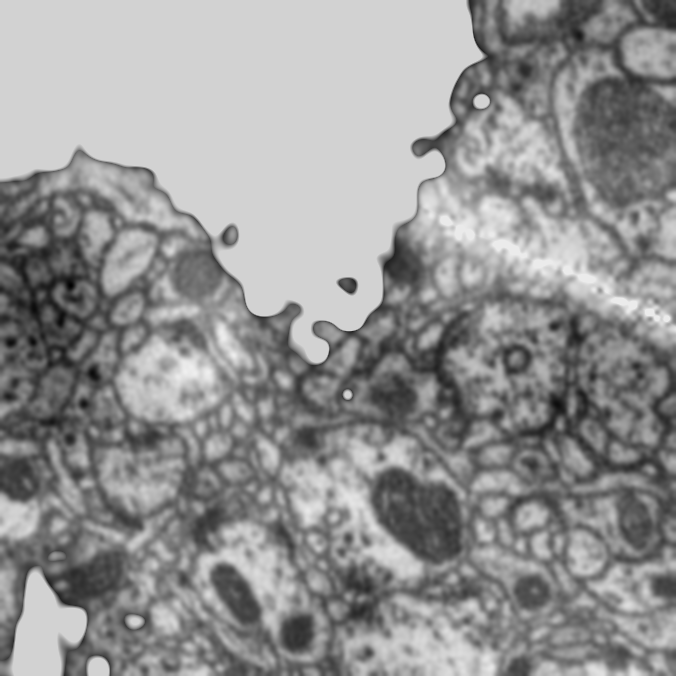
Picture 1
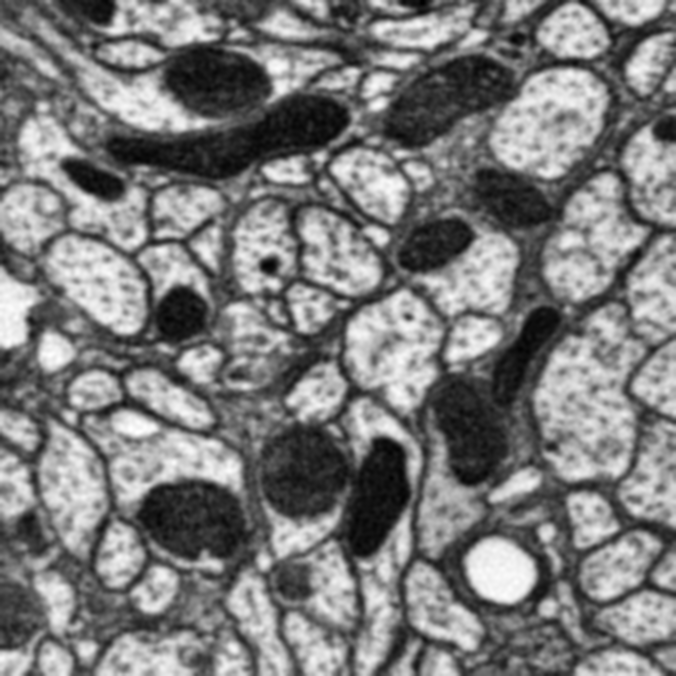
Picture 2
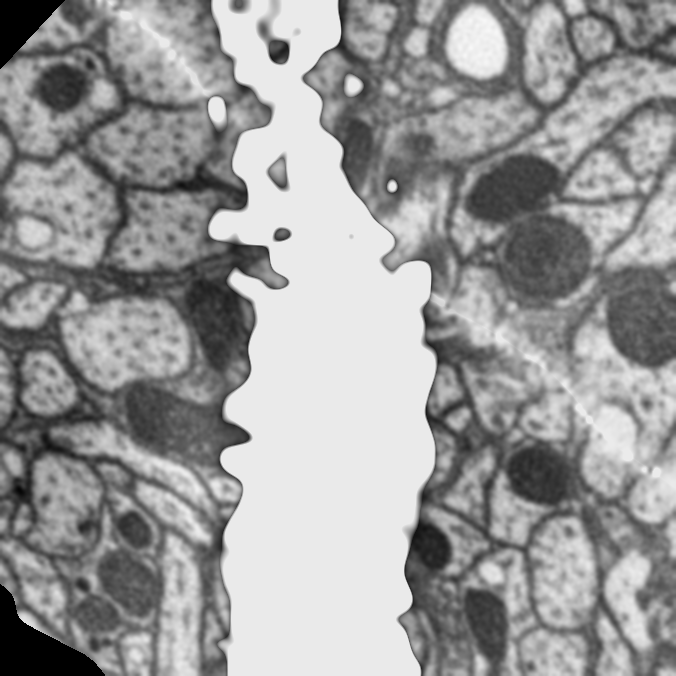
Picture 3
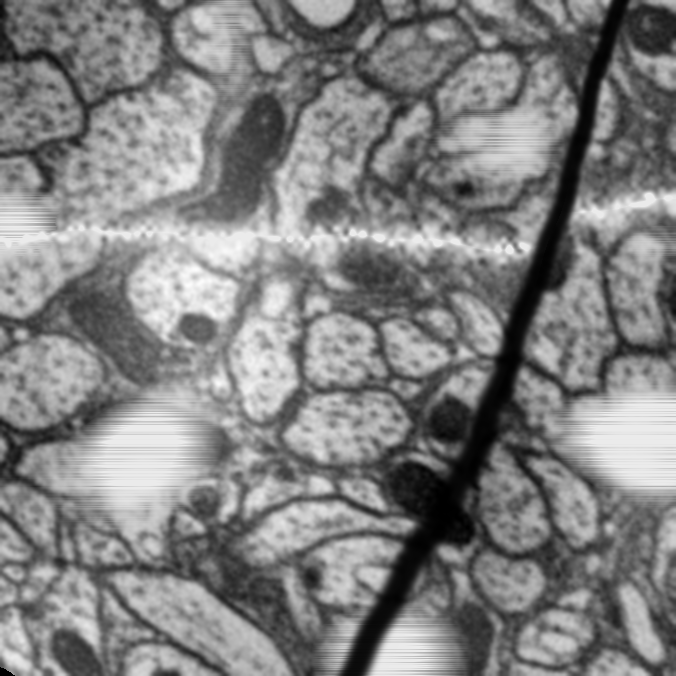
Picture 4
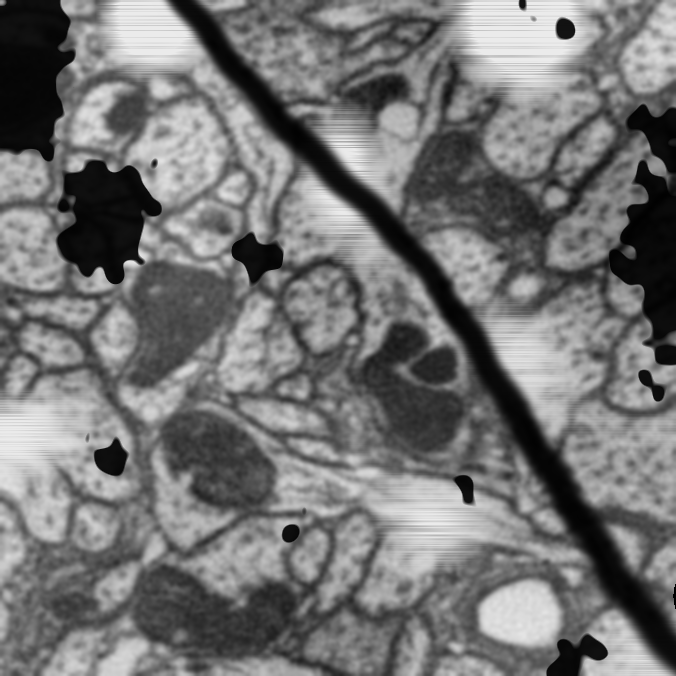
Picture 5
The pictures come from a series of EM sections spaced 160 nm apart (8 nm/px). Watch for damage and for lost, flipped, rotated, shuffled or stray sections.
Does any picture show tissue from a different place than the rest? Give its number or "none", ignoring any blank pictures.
1

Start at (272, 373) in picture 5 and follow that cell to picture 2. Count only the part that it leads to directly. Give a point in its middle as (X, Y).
(311, 310)

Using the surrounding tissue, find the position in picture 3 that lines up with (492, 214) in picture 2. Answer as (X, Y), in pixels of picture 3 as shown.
(242, 319)

